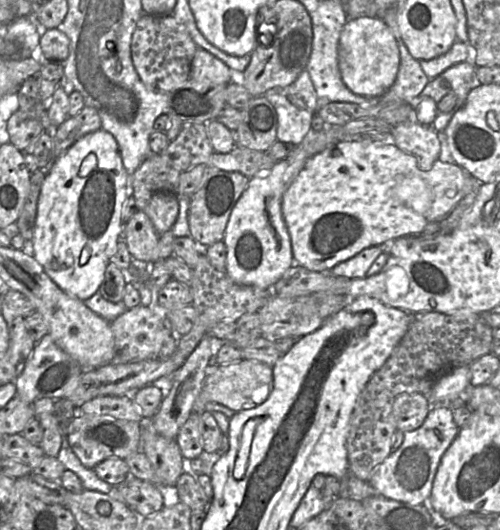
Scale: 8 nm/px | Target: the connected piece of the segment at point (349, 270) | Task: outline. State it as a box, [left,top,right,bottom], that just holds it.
[330,240,394,278]

